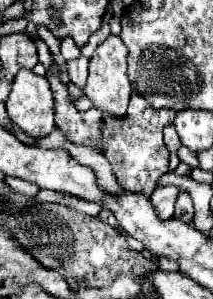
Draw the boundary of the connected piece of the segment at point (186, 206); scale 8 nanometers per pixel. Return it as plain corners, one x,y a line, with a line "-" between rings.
180,190
178,192
178,198
176,198
176,212
174,212
174,218
180,218
182,222
190,222
194,216
194,208
192,208
192,198
186,190

